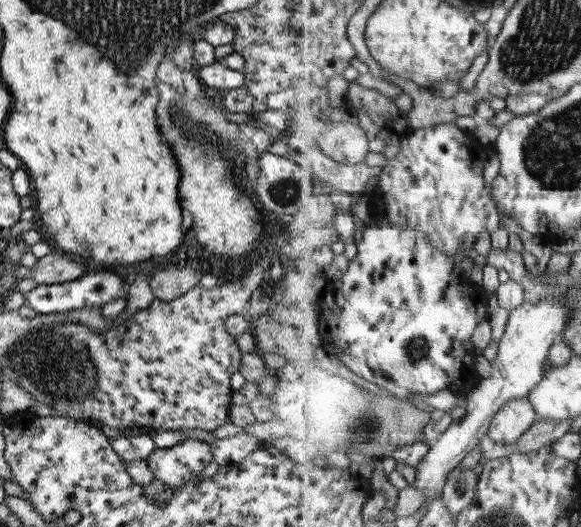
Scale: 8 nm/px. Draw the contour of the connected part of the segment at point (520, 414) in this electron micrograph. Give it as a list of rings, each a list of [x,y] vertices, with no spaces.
[[[528,396],[512,399],[497,411],[487,435],[498,444],[517,443],[531,429],[537,417],[538,413]]]

